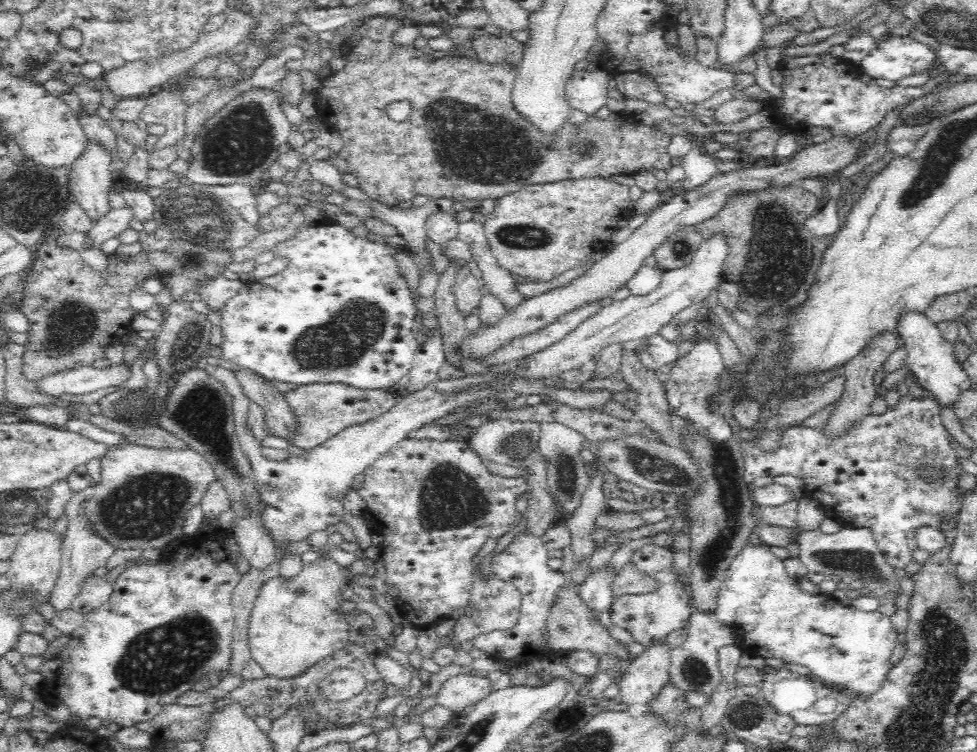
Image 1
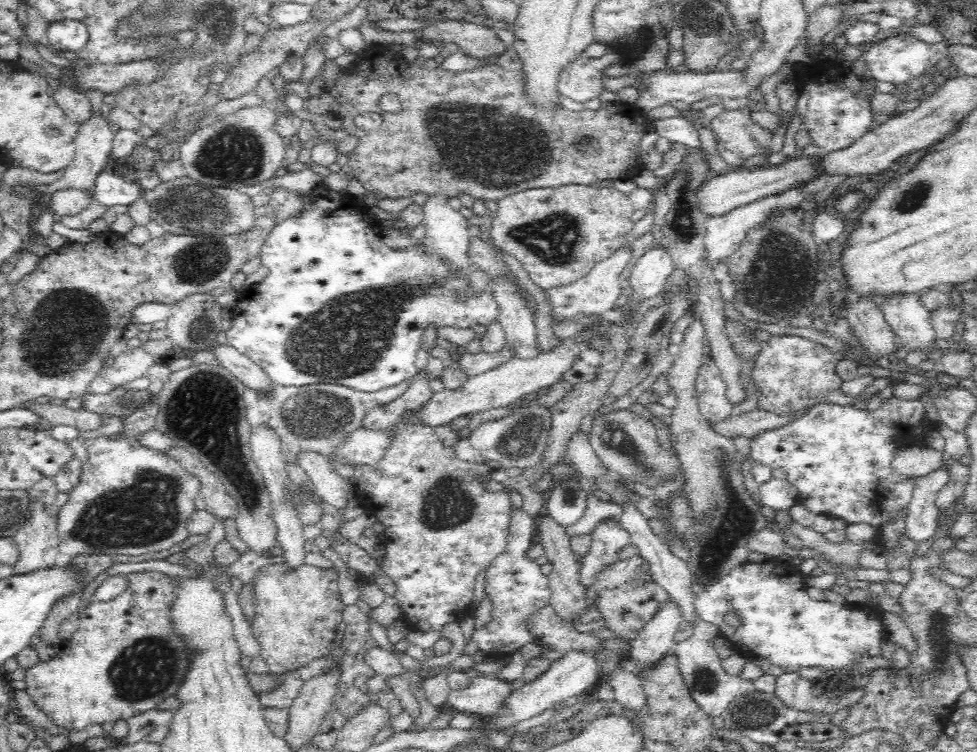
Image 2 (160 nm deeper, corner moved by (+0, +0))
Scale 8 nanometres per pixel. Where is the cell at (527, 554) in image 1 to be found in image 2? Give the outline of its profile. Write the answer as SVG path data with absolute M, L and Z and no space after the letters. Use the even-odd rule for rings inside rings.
M514 508L510 522L509 537L505 551L494 558L486 570L485 592L492 600L492 618L471 639L484 654L509 654L518 652L528 642L535 642L528 622L549 604L549 579L542 574L541 567L531 555L531 548L537 537L538 520L532 518L523 508Z

